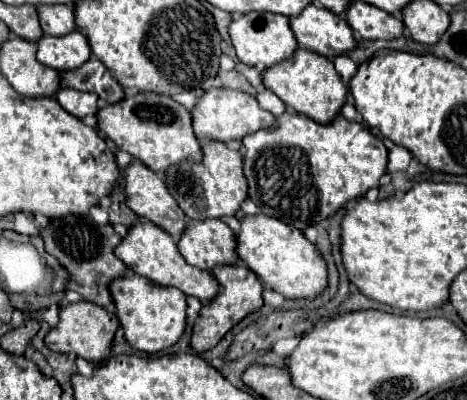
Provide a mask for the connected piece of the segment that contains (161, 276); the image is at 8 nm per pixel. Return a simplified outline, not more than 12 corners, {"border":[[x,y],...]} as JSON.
{"border":[[134,222],[114,252],[136,274],[212,300],[208,270],[190,266],[172,236]]}

